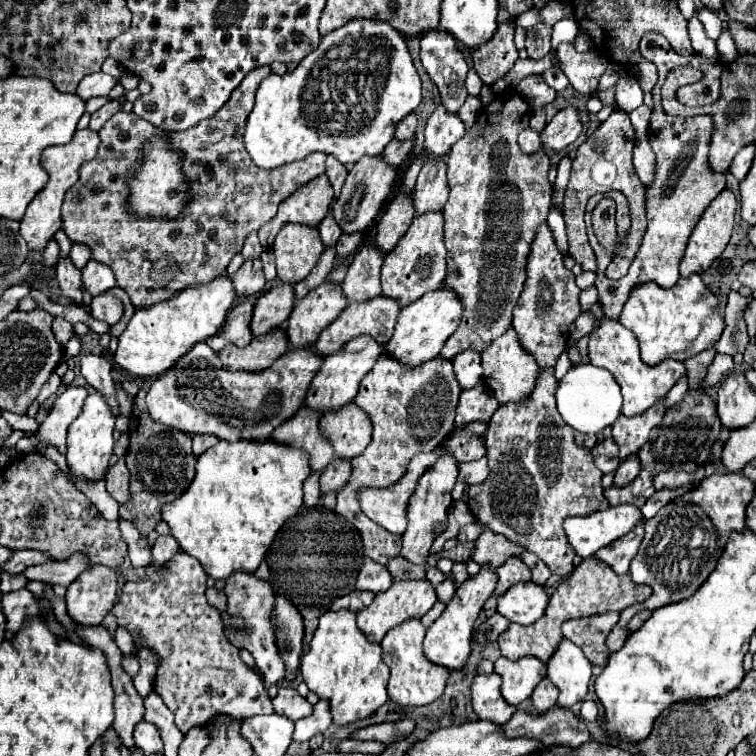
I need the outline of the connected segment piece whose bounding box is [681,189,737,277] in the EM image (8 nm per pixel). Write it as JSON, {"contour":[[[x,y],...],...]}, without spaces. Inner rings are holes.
{"contour":[[[723,189],[713,201],[711,205],[705,209],[705,213],[701,215],[699,223],[695,225],[689,243],[687,243],[687,251],[683,255],[681,261],[681,277],[689,275],[689,273],[703,273],[725,249],[725,245],[729,243],[731,231],[733,231],[733,217],[735,217],[735,209],[737,209],[737,199],[733,195],[731,189]]]}

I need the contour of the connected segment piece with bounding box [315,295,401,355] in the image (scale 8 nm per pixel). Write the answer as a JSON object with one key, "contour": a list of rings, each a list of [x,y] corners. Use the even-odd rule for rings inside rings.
{"contour":[[[377,295],[373,299],[367,299],[365,303],[353,301],[351,305],[347,305],[343,309],[343,313],[329,327],[325,327],[321,331],[321,335],[319,335],[317,343],[315,343],[315,349],[321,355],[331,355],[331,353],[337,353],[339,347],[343,347],[343,343],[347,343],[349,339],[353,339],[357,335],[363,335],[363,333],[373,335],[373,339],[377,339],[377,343],[385,345],[393,337],[393,327],[397,323],[399,313],[401,313],[399,301],[393,299],[393,297],[387,297],[387,295]]]}

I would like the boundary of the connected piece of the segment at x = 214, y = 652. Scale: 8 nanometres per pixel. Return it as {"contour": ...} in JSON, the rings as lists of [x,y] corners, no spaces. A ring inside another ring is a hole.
{"contour":[[[177,551],[169,559],[167,567],[169,567],[169,573],[157,583],[143,577],[129,579],[123,587],[121,601],[113,611],[117,615],[117,623],[127,627],[133,633],[135,645],[147,645],[155,649],[155,653],[159,655],[155,691],[163,699],[163,703],[173,711],[175,725],[183,733],[187,733],[193,725],[205,725],[211,717],[221,715],[221,713],[241,719],[241,721],[255,715],[269,715],[271,699],[265,693],[261,677],[241,661],[239,649],[231,645],[223,633],[221,611],[209,605],[205,597],[205,589],[207,589],[205,569],[201,569],[197,559],[185,555],[183,551]]]}

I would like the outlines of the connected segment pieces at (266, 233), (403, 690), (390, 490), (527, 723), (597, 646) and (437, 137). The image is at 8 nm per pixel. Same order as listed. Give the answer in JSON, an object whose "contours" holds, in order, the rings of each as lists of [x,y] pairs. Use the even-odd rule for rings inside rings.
{"contours":[[[[325,173],[301,185],[285,201],[281,201],[277,215],[259,229],[259,241],[263,249],[271,249],[273,239],[283,223],[291,221],[291,223],[319,225],[325,213],[329,211],[331,203],[333,203],[333,187],[329,185]]],[[[411,617],[409,621],[403,621],[401,625],[397,625],[395,629],[389,629],[389,633],[383,637],[381,647],[383,647],[383,661],[389,665],[391,669],[391,677],[389,677],[389,685],[387,685],[387,693],[391,701],[399,701],[399,705],[429,705],[435,699],[441,697],[449,671],[443,665],[437,665],[433,661],[429,661],[423,655],[421,643],[425,637],[425,627],[421,623],[419,617]]],[[[437,451],[433,453],[417,453],[409,465],[405,475],[385,487],[385,489],[373,489],[373,487],[361,487],[359,489],[359,503],[361,511],[375,523],[379,523],[383,529],[395,535],[403,535],[407,527],[405,517],[405,505],[417,485],[417,477],[425,471],[425,465],[433,465],[437,459]]],[[[555,705],[555,709],[549,709],[547,713],[537,717],[519,709],[505,725],[501,725],[501,729],[505,737],[525,735],[541,741],[545,747],[553,743],[579,747],[581,743],[591,739],[585,721],[577,719],[569,709],[563,709],[559,705]]],[[[615,611],[593,615],[593,617],[569,619],[563,623],[563,637],[579,645],[593,665],[605,665],[607,663],[605,637],[615,627],[617,619],[619,613]]],[[[443,103],[431,113],[425,127],[425,151],[431,157],[447,155],[451,145],[465,135],[465,125],[457,113],[449,113]]]]}

